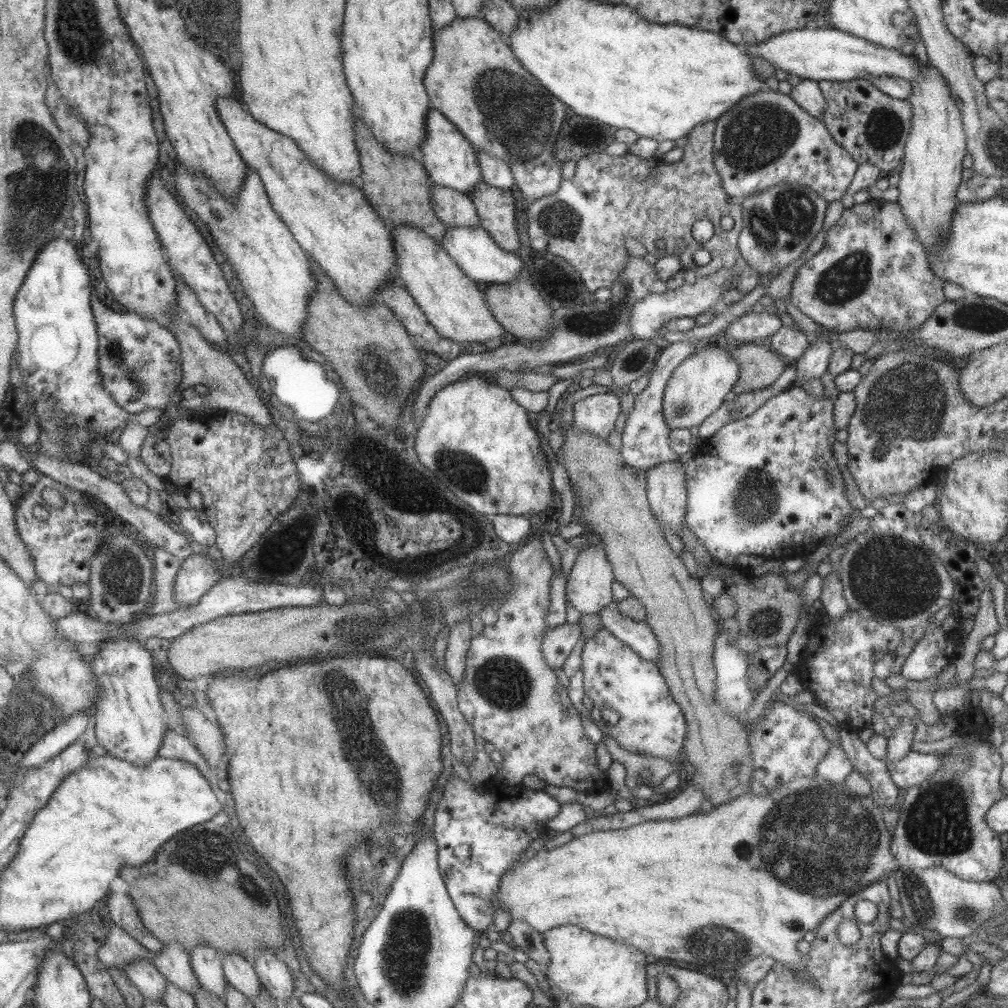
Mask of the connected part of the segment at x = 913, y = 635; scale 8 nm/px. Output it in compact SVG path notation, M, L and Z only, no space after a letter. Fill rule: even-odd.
M879 502L877 511L869 518L869 527L849 541L834 572L841 583L842 596L849 609L871 622L891 622L903 632L901 643L873 663L874 677L883 681L887 676L899 674L903 661L925 633L929 625L927 620L948 604L953 583L943 564L920 539L917 532L918 515L909 512L903 504Z

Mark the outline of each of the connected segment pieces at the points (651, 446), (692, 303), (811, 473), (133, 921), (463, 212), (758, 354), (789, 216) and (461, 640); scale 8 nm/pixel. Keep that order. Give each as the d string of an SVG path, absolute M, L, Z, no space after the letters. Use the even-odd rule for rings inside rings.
M689 339L668 343L668 346L658 353L653 368L647 374L648 382L642 392L635 396L632 410L625 419L625 427L621 434L621 447L619 448L624 464L646 472L657 464L677 460L678 456L673 452L671 442L672 430L667 427L662 415L663 391L671 372L684 358L687 358L693 352L695 341L695 339Z
M721 268L717 272L697 277L693 284L684 282L674 290L666 290L663 293L651 293L644 296L643 299L633 305L633 309L629 309L629 319L627 319L629 332L635 336L635 339L649 340L659 330L659 326L669 319L691 318L697 316L697 314L703 314L709 308L715 306L717 302L721 302L722 292L731 288L731 277L733 277L731 270Z
M789 386L784 391L772 396L765 401L755 412L744 416L739 420L729 421L714 436L705 440L701 439L697 446L696 453L684 464L685 484L686 484L686 512L684 514L684 522L691 533L699 539L701 544L705 545L705 549L713 561L724 565L725 567L736 566L736 556L738 554L752 555L756 554L762 558L772 558L773 560L784 560L793 557L809 556L812 550L822 544L824 536L827 534L836 535L841 533L841 528L845 526L845 518L853 512L853 508L849 504L849 500L845 497L845 482L841 477L841 472L837 468L837 464L833 459L832 444L835 440L835 429L833 422L833 400L822 396L821 398L813 398L807 395L801 387Z
M108 892L106 906L109 909L109 918L124 932L127 932L136 942L151 954L158 952L164 944L152 936L141 923L137 909L129 895Z
M433 182L429 186L429 191L431 191L431 196L429 196L431 209L446 228L475 229L480 226L477 211L475 211L473 201L469 196L452 188L437 186Z
M764 342L739 344L733 352L729 352L729 355L731 355L731 359L735 360L737 365L739 365L739 376L737 376L737 380L735 380L735 384L733 384L731 388L731 391L733 391L735 395L768 387L777 379L787 365L787 360L775 351L771 351L767 348Z
M780 182L761 192L747 194L739 200L742 230L736 243L741 258L759 277L769 274L774 268L790 265L821 231L827 204L817 192L796 182Z
M461 620L455 626L449 626L448 638L444 652L444 668L451 676L453 684L461 684L465 672L465 656L469 650L471 629L468 620Z

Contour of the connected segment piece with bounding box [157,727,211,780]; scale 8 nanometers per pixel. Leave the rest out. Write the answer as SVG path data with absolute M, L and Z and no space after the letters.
M165 727L165 737L163 737L161 745L159 745L157 757L189 762L197 766L199 773L208 780L208 769L211 769L209 764L207 764L205 758L199 754L192 740L187 736L183 736L181 732L171 731L168 727Z

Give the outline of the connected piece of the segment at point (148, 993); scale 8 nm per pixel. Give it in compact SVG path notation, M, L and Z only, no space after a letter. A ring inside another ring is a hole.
M137 959L124 965L122 969L127 979L137 988L144 999L163 1002L163 991L166 988L166 980L155 969L152 961Z

